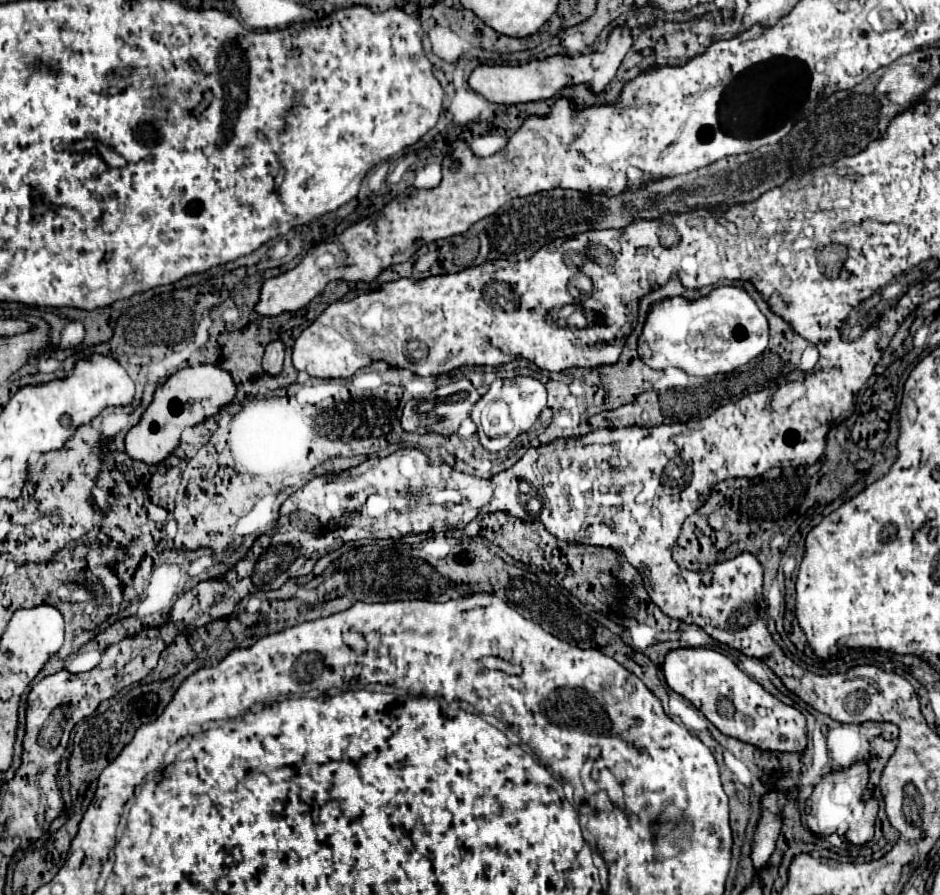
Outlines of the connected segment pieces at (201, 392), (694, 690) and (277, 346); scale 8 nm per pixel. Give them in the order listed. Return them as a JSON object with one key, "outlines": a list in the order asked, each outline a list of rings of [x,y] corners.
{"outlines":[[[[195,365],[173,373],[163,385],[155,389],[151,405],[141,415],[141,421],[129,429],[125,437],[125,451],[131,459],[149,465],[161,463],[179,445],[181,431],[193,427],[203,419],[215,415],[219,407],[229,405],[235,397],[235,383],[231,375],[215,365]]],[[[703,647],[671,649],[665,655],[663,675],[667,685],[691,701],[721,733],[767,751],[801,753],[805,749],[807,733],[803,713],[781,703],[723,653]]],[[[271,341],[263,355],[263,369],[271,375],[277,375],[283,365],[283,355],[285,355],[285,345],[281,341]]]]}

